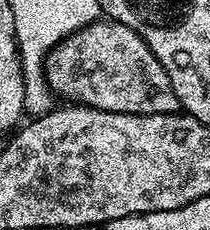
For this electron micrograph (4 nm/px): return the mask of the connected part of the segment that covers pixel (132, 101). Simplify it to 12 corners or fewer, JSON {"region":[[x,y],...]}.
{"region":[[98,18],[45,60],[54,97],[119,114],[181,108],[163,62]]}

